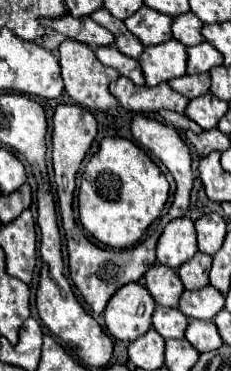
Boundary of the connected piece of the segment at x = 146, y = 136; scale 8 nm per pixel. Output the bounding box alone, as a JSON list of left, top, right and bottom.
[131,115,193,225]

